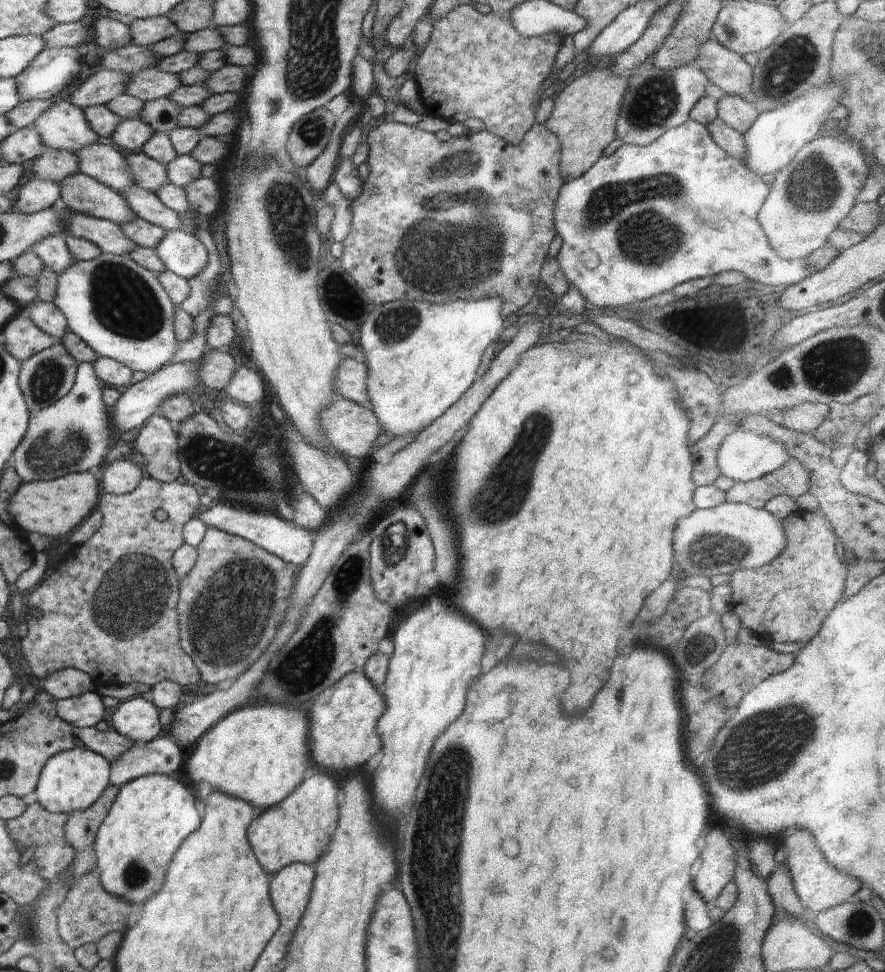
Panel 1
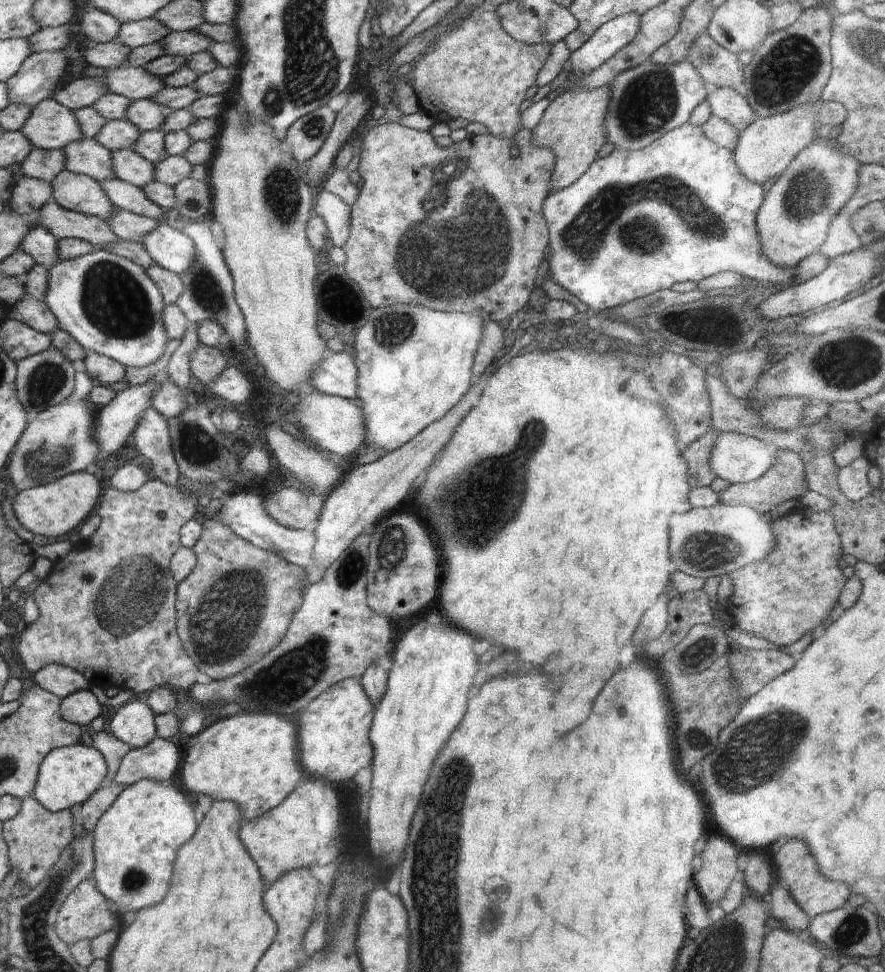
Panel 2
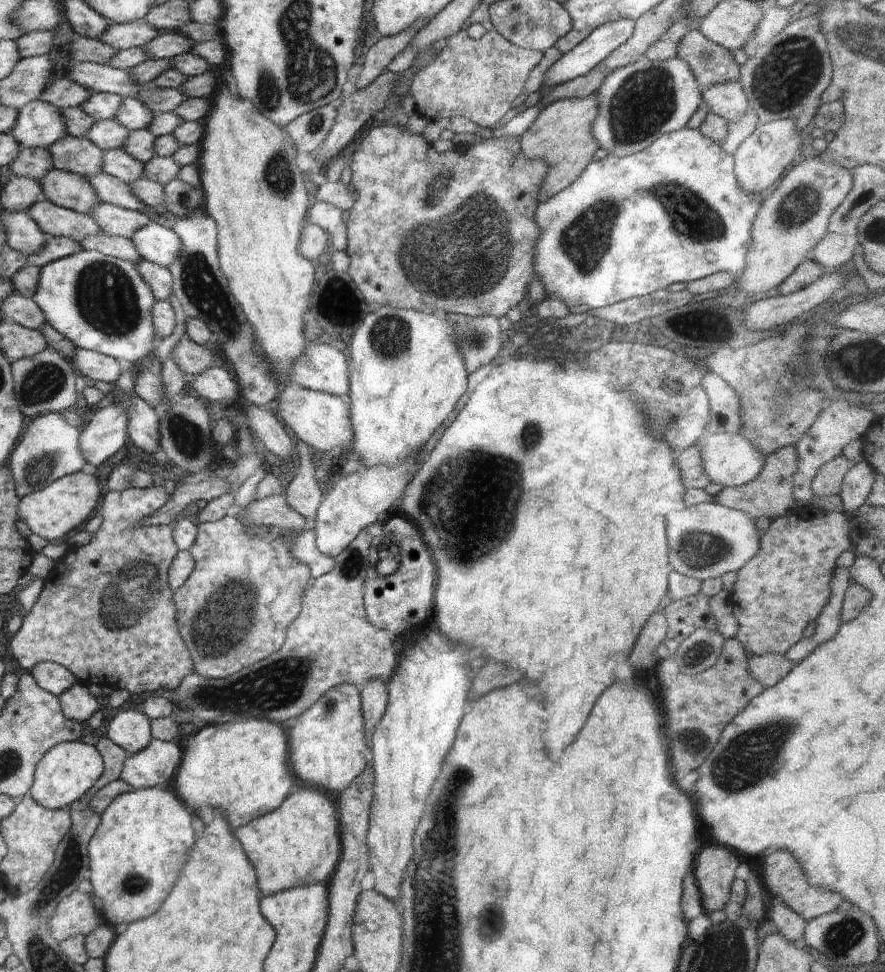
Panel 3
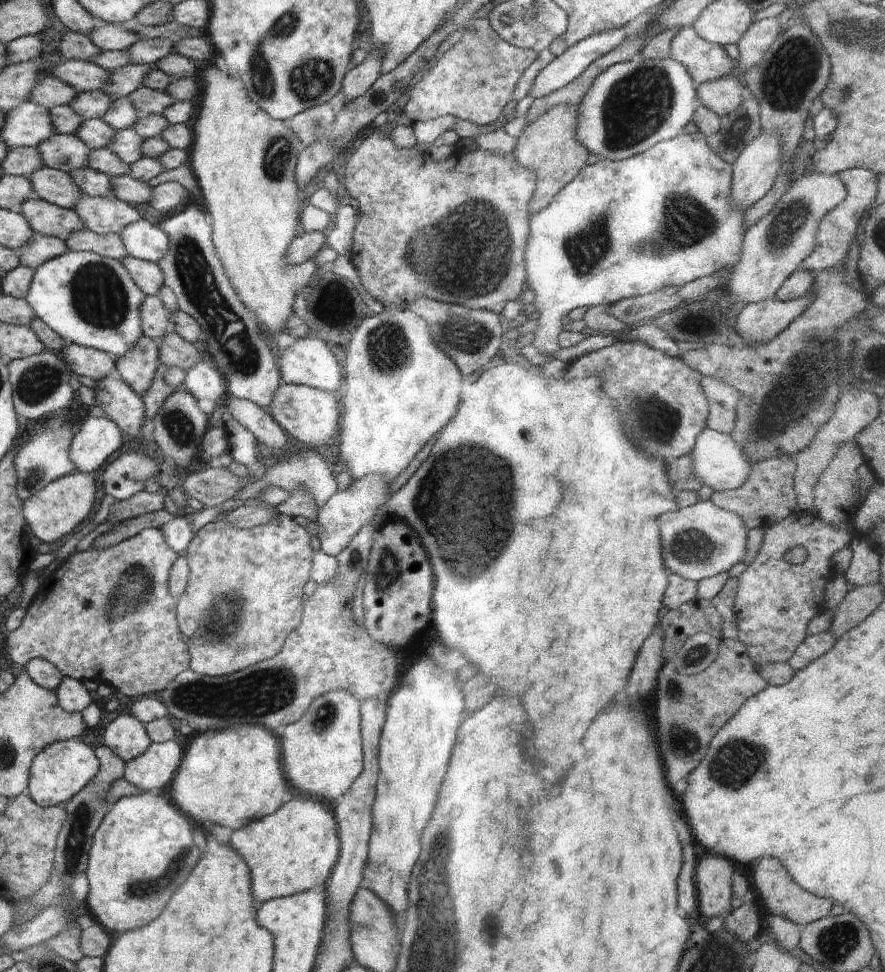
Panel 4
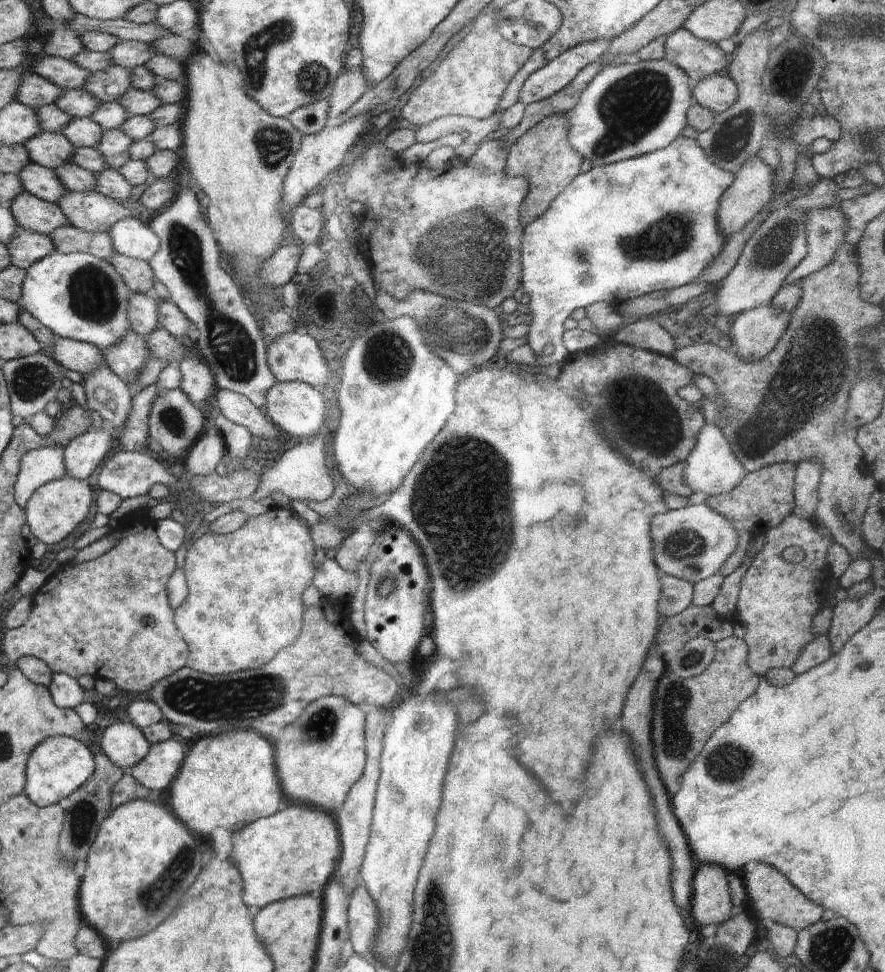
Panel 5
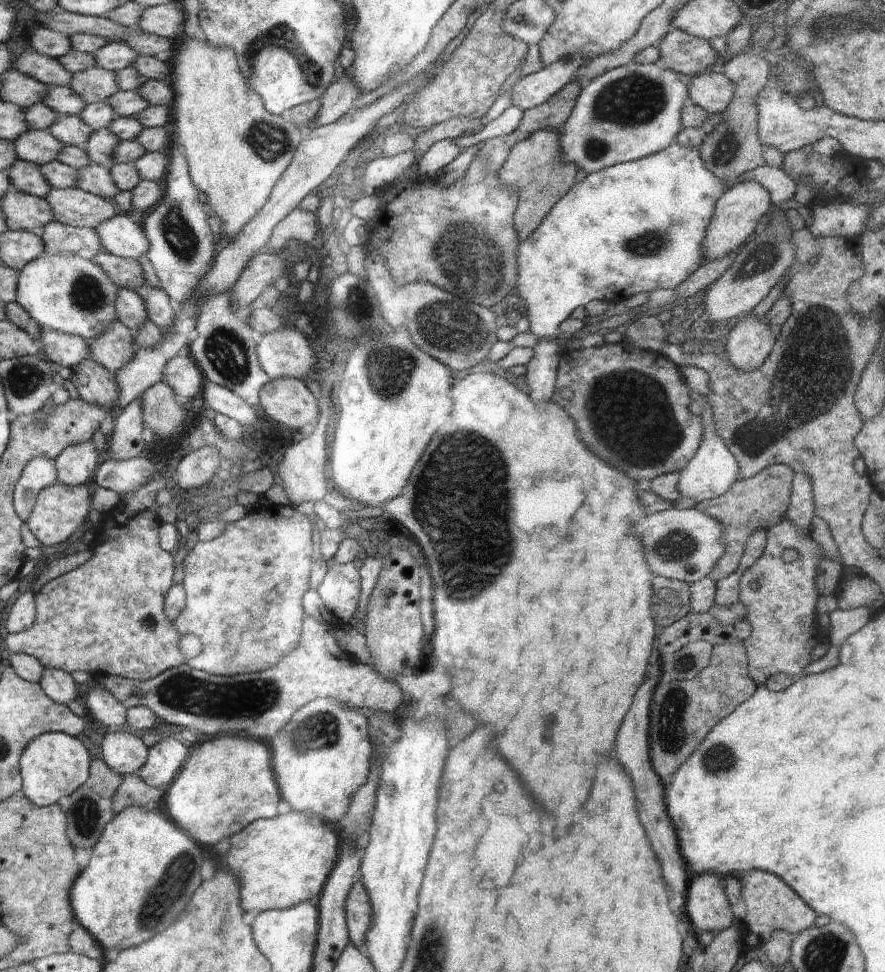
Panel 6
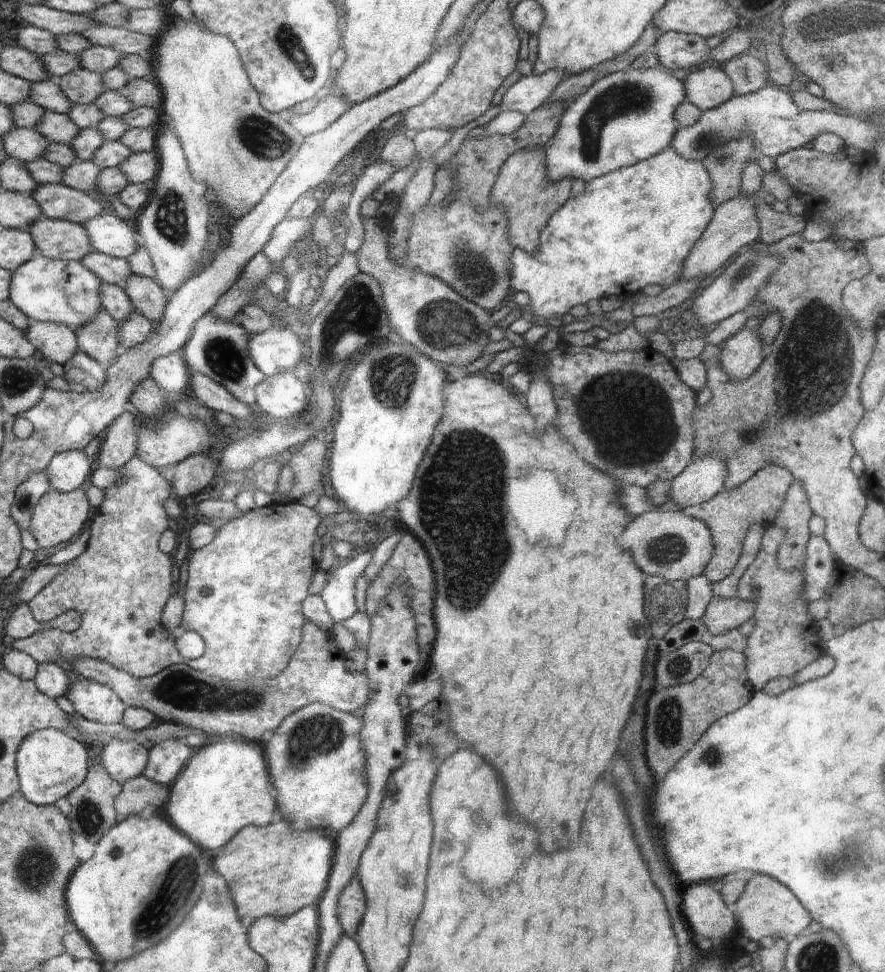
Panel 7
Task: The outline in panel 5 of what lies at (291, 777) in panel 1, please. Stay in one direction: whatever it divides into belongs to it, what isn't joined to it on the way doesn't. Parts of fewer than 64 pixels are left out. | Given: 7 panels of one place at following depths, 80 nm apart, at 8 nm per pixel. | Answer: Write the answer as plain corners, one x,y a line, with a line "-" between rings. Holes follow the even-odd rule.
248,728
198,737
170,788
170,806
198,839
209,843
216,828
242,830
248,822
272,816
287,797
280,783
270,739

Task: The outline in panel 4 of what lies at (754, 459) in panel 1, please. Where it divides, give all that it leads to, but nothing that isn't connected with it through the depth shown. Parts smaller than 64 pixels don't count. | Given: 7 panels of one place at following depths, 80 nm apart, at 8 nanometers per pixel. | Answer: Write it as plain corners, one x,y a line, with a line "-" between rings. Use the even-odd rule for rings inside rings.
706,426
700,431
691,452
694,476
714,491
729,491
744,484
751,471
751,464
745,459
740,445
728,433
718,432

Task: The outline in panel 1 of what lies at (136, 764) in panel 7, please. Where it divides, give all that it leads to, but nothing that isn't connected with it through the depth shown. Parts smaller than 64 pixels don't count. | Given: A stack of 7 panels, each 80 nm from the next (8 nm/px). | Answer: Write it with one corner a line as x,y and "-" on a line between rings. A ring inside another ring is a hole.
149,696
130,697
126,702
119,702
112,714
112,724
123,737
136,744
150,743
152,739
166,733
167,729
159,722
159,709

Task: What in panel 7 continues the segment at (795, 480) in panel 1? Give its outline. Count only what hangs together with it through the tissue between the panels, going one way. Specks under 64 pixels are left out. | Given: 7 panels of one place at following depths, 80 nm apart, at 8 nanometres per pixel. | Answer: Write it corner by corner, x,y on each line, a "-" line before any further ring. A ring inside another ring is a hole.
768,465
753,474
738,488
720,491
702,504
684,507
681,510
686,516
702,521
710,529
713,553
707,560
703,575
711,583
724,580
732,572
741,555
743,540
750,525
772,524
794,480
788,469
780,468
778,465

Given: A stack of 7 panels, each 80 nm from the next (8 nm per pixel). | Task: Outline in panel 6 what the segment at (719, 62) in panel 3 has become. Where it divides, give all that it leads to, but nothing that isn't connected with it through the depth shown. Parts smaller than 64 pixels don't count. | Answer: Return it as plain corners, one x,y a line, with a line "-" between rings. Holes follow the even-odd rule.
675,28
664,36
659,52
662,66
674,70
687,81
712,69
719,55
709,41

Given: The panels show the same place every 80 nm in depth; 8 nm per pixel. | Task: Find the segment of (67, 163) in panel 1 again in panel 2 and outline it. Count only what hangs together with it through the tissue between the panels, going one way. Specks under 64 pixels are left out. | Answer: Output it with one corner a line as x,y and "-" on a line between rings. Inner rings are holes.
34,147
21,162
24,177
32,177
47,183
51,183
62,169
65,169
65,156
61,150
42,150

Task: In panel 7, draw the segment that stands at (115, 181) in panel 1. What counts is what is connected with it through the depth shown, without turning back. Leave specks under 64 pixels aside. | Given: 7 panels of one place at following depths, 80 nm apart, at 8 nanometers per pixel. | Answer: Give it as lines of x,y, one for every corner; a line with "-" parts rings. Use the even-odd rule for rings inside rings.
16,126
4,134
1,140
6,157
26,163
32,162
34,158
42,158
50,144
38,129

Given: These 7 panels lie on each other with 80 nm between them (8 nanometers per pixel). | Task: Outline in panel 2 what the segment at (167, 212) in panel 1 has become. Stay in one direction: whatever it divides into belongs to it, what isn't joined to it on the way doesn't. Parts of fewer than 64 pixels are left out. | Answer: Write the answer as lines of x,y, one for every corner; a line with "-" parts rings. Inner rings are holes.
116,177
100,181
99,183
104,189
109,202
116,209
144,215
154,220
162,216
161,208
156,206
151,200
148,200
141,188

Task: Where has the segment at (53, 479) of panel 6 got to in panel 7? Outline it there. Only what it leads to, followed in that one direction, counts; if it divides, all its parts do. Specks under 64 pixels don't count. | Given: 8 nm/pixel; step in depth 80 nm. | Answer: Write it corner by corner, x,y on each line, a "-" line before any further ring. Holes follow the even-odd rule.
46,470
34,472
28,480
20,484
19,489
15,492
14,506
11,508
12,517
15,518
16,524
20,524
20,532
29,530
35,508
49,490
50,482
46,476

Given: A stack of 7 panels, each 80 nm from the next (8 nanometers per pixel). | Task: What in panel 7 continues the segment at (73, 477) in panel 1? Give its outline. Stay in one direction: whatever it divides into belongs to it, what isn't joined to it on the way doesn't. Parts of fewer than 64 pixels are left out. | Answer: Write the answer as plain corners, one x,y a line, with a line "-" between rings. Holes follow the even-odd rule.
84,486
71,492
50,489
35,508
29,530
38,541
40,548
52,548
52,546
58,546
62,542
68,542
72,536
76,536
82,530
82,526
86,524
88,516
90,516
90,504
88,504

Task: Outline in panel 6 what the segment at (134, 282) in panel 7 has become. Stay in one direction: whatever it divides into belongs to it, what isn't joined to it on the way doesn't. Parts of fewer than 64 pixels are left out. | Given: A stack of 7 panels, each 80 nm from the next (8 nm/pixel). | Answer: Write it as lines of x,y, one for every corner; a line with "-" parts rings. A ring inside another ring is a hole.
146,283
138,286
135,292
144,300
146,316
153,324
156,324
162,331
174,326
176,320
176,310
170,304
166,292
161,288
152,288

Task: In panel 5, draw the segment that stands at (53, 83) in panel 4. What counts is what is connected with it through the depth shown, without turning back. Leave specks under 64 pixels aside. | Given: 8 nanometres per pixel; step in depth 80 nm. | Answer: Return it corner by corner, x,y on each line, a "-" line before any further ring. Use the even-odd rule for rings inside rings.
22,71
19,82
19,90
15,94
15,100
37,109
55,102
62,92
60,87
43,79
32,71

